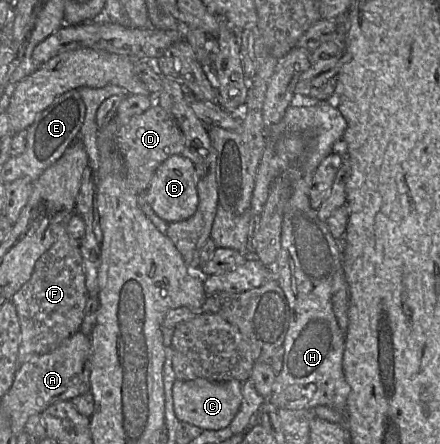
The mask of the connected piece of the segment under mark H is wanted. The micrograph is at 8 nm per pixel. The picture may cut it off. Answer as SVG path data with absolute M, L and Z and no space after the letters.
M334 99L326 101L326 102L318 102L316 105L311 106L290 106L282 119L272 126L267 133L267 139L273 139L274 141L274 149L275 155L270 163L271 165L271 173L276 171L276 177L279 174L286 174L292 184L292 194L287 202L284 213L283 213L283 221L282 221L282 228L281 228L281 249L277 260L273 265L270 265L272 272L274 273L274 277L278 280L280 287L282 288L288 304L290 308L290 321L288 330L284 339L283 347L285 350L284 358L283 358L283 365L280 372L276 373L275 380L272 387L272 394L270 397L270 402L277 408L277 409L290 409L290 410L300 410L300 409L314 409L317 406L327 406L340 415L343 416L346 424L345 426L348 428L347 425L347 398L350 392L350 387L345 379L344 371L343 371L343 353L345 348L345 332L340 328L337 318L333 311L332 301L331 301L331 290L332 290L332 283L333 277L335 272L342 267L342 243L340 240L335 239L331 234L327 222L322 221L319 219L317 215L317 210L313 209L310 205L309 199L309 192L312 185L313 175L319 166L319 164L331 153L339 152L343 154L343 149L341 149L341 141L343 138L343 134L347 128L347 122L336 106L336 102Z

